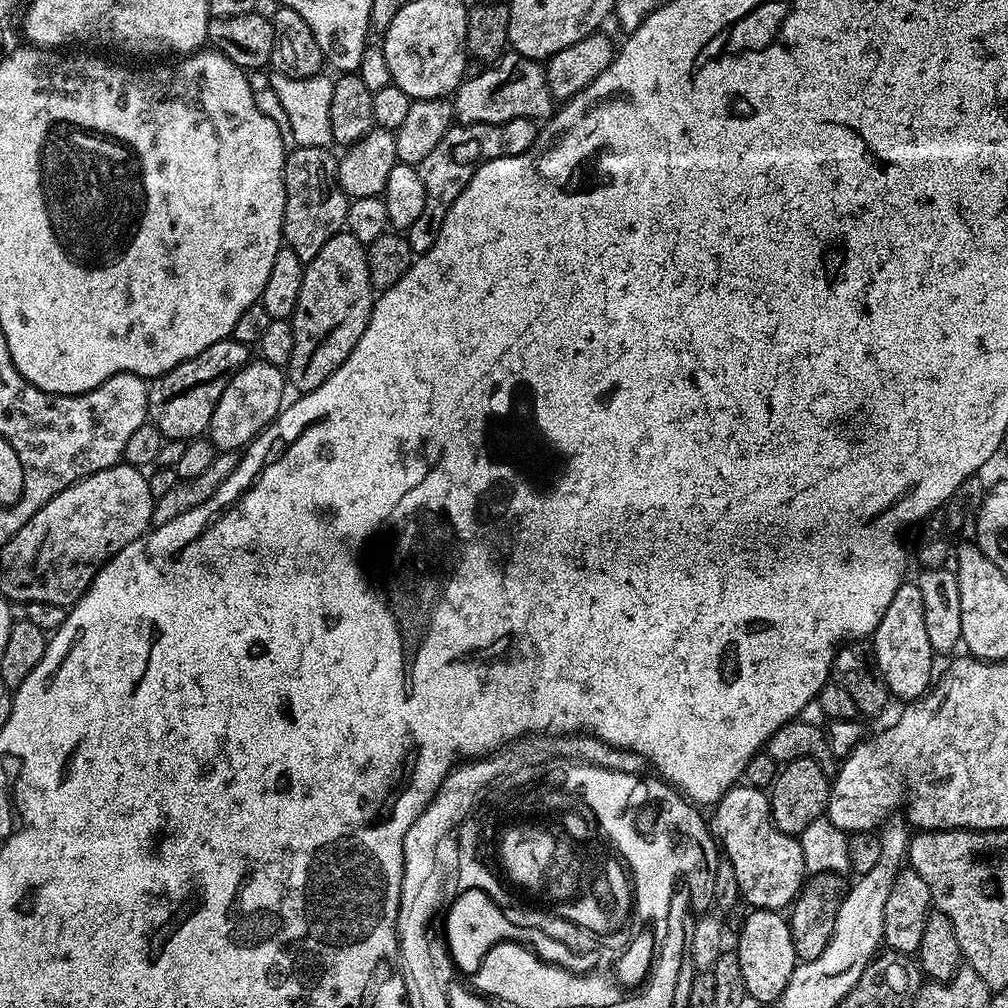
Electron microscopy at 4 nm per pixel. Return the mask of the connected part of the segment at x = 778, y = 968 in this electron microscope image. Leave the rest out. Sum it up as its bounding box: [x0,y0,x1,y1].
[734,910,798,1004]

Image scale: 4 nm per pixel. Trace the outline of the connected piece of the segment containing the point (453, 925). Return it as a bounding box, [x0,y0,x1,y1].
[446,889,580,974]

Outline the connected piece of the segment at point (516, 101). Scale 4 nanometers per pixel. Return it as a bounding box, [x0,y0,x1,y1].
[454,50,554,124]

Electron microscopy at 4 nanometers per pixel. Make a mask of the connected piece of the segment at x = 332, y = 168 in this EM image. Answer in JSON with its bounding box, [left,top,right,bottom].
[283,148,350,262]

